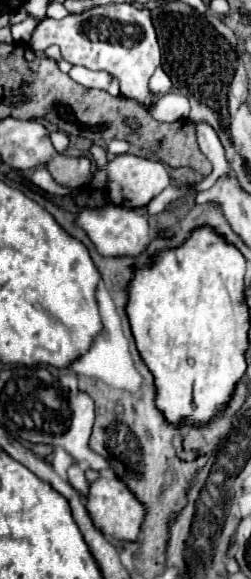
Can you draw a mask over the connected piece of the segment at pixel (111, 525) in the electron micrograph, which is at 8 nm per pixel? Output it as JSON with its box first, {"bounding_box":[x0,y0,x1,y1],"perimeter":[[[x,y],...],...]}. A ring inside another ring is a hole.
{"bounding_box":[88,478,146,542],"perimeter":[[[98,478],[96,482],[90,484],[88,512],[94,520],[94,524],[104,534],[108,534],[116,540],[126,540],[126,542],[138,540],[138,534],[142,532],[142,522],[146,518],[146,506],[142,506],[142,502],[138,502],[138,498],[134,498],[134,494],[130,494],[130,488],[118,478],[114,478],[114,480]]]}

